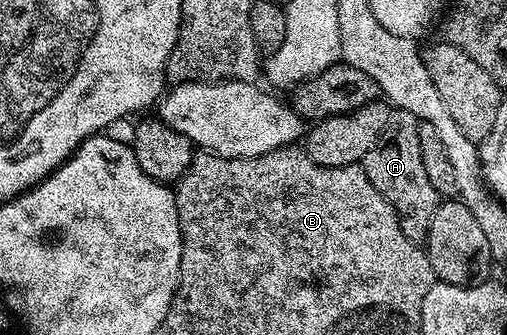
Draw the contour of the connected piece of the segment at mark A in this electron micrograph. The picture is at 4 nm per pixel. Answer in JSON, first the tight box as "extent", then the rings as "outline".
{"extent":[360,109,440,243],"outline":[[[399,109],[391,112],[390,122],[386,124],[386,129],[380,135],[380,139],[368,151],[368,155],[363,157],[360,164],[368,175],[368,179],[384,195],[386,200],[392,203],[392,207],[398,212],[398,222],[408,235],[410,241],[419,243],[425,242],[428,235],[428,227],[432,223],[432,215],[436,215],[440,204],[440,198],[436,187],[432,187],[432,182],[428,180],[428,174],[424,171],[424,159],[420,155],[420,135],[418,134],[419,120],[413,117],[408,111]]]}

